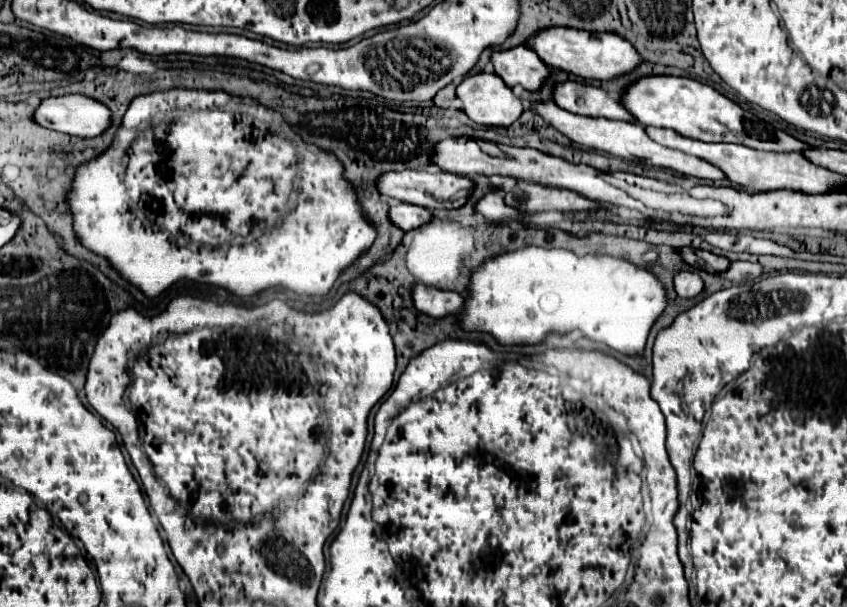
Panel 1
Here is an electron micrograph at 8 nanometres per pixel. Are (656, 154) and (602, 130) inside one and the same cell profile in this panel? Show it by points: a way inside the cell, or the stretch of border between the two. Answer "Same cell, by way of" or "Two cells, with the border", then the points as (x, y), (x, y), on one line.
Same cell, by way of (630, 146)

